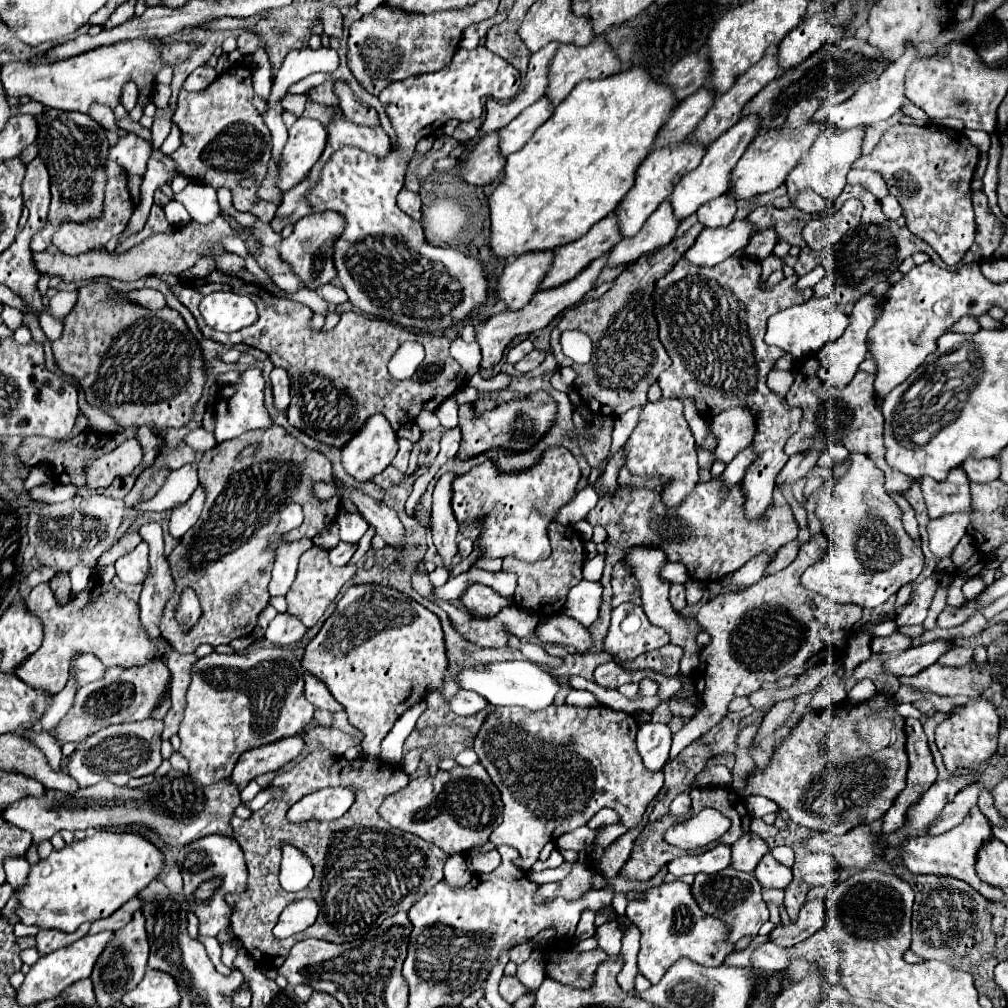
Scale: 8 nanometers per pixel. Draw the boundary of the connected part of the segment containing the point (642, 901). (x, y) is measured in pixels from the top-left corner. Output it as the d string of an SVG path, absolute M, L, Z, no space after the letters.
M673 880L643 890L641 898L627 902L626 915L641 930L637 966L651 984L657 984L681 956L687 956L701 966L721 966L725 956L733 952L733 946L725 942L727 926L699 910L691 896L691 886L685 882Z

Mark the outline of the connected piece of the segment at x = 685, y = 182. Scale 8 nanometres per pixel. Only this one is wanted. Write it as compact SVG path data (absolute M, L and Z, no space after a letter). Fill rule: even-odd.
M749 114L743 120L739 120L731 130L727 130L725 134L721 134L707 148L707 154L703 156L701 164L679 180L679 184L675 186L675 190L671 194L671 204L673 204L673 210L675 210L675 214L677 214L679 220L685 220L701 204L705 204L707 200L713 200L713 198L717 198L717 196L721 196L721 194L725 194L729 190L729 174L733 172L733 166L737 164L737 160L741 158L741 154L747 150L747 146L757 136L759 122L761 122L759 114Z

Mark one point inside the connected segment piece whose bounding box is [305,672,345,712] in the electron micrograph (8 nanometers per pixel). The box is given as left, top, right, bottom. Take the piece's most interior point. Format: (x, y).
(316, 692)

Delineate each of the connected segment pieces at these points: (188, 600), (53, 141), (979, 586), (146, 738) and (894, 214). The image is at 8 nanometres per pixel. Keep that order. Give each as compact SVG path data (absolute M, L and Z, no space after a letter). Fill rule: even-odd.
M185 590L185 594L181 594L181 604L179 604L179 608L176 608L176 620L189 628L197 623L200 616L201 607L195 592Z
M47 108L43 114L37 116L37 148L39 158L45 162L49 176L51 176L51 208L49 208L49 222L43 228L43 232L35 234L31 240L33 252L45 252L51 244L53 234L59 230L63 222L73 220L71 212L67 210L79 210L81 204L95 204L97 198L97 218L103 210L103 198L105 198L105 162L109 158L109 140L107 130L81 112L61 112L55 108Z
M980 576L972 577L963 585L962 592L966 600L971 600L978 596L984 589L986 585L982 582Z
M155 718L103 728L87 738L85 744L79 746L77 752L71 756L69 774L79 782L81 788L93 786L101 780L125 786L131 778L153 774L161 766L161 732L163 722L157 722Z
M885 196L883 200L881 200L881 206L883 206L883 214L887 216L887 218L891 218L891 220L897 220L899 216L901 216L901 206L899 206L899 202L897 202L897 198L895 196Z

